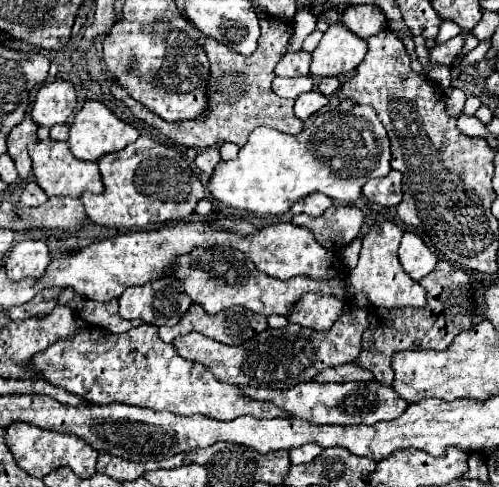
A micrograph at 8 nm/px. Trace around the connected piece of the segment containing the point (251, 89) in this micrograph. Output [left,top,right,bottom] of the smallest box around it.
[155,16,303,150]

